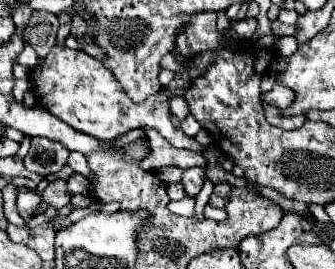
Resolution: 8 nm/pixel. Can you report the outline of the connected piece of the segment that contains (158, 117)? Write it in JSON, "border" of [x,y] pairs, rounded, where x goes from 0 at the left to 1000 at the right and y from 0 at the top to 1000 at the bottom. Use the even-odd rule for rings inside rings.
{"border":[[[161,167],[155,190],[90,264],[84,301],[90,301],[90,331],[113,390],[125,390],[155,428],[173,428],[191,457],[203,457],[227,487],[245,487],[304,524],[334,524],[382,494],[388,480],[454,472],[490,517],[501,517],[507,539],[531,554],[567,554],[585,569],[609,569],[621,546],[597,539],[591,524],[549,502],[543,480],[519,472],[507,442],[507,375],[525,353],[543,353],[549,331],[567,323],[573,294],[585,294],[591,279],[609,279],[627,234],[639,234],[639,190],[585,204],[573,227],[561,227],[555,264],[531,271],[531,301],[519,294],[513,309],[484,323],[484,338],[448,353],[430,383],[394,383],[382,353],[364,338],[364,323],[346,309],[340,279],[316,249],[304,249],[304,227],[269,212],[245,182],[203,182],[203,175]]]}

